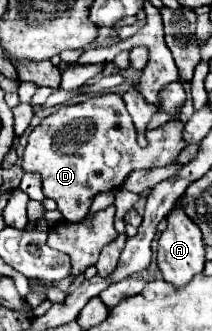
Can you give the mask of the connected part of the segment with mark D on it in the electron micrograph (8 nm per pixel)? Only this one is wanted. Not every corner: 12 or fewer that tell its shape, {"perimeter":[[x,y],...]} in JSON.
{"perimeter":[[122,96],[60,106],[28,136],[40,172],[68,222],[130,172],[174,164],[172,120],[136,142]]}

